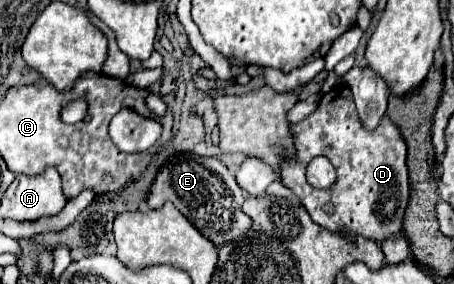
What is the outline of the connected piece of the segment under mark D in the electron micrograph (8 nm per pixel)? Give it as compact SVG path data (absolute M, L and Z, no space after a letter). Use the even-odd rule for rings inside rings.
M342 83L324 93L318 109L294 125L294 145L298 157L284 163L282 181L296 193L314 223L342 237L366 237L376 243L402 231L410 191L406 143L388 117L380 121L378 129L364 129L358 121L348 85ZM316 155L326 155L338 173L332 189L312 189L306 183L306 163Z

